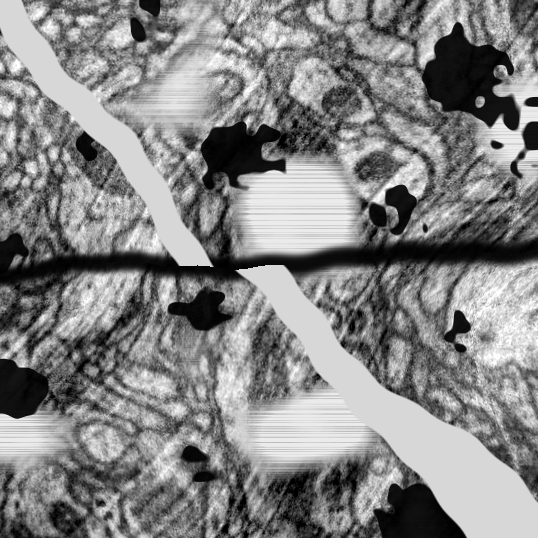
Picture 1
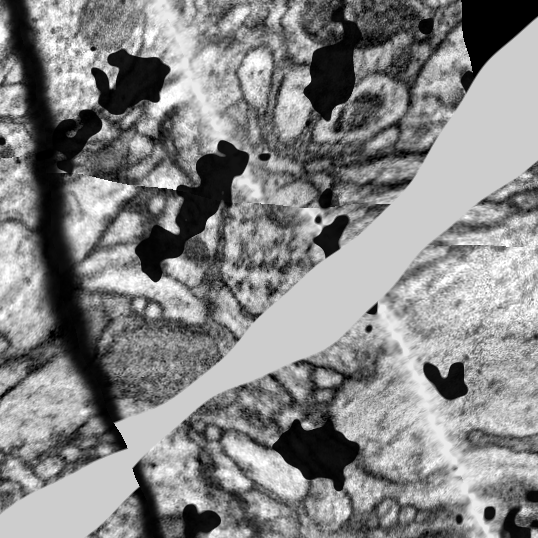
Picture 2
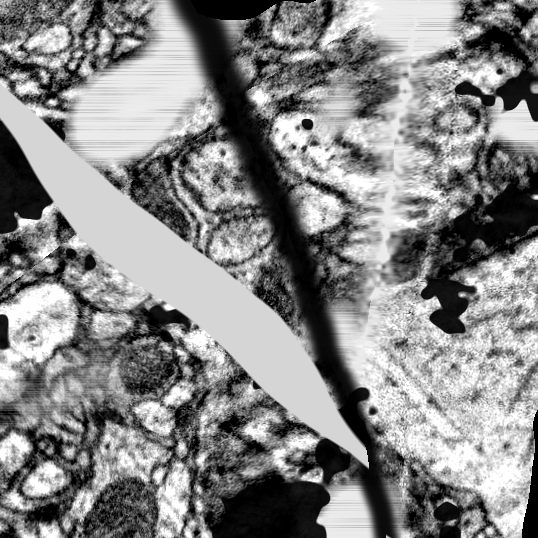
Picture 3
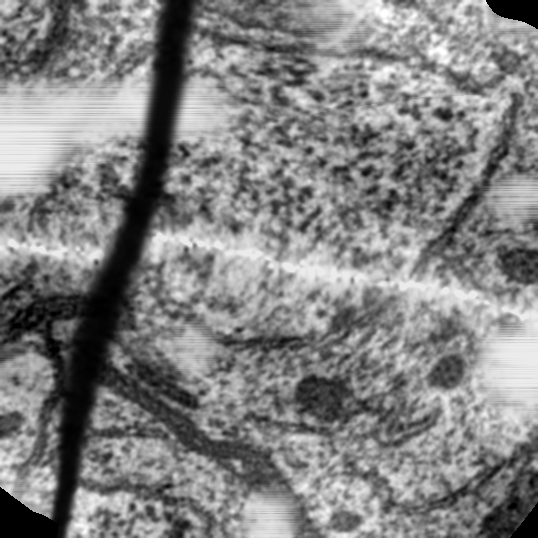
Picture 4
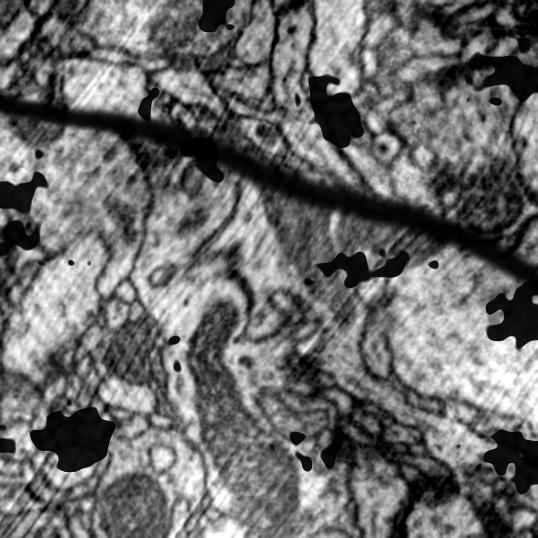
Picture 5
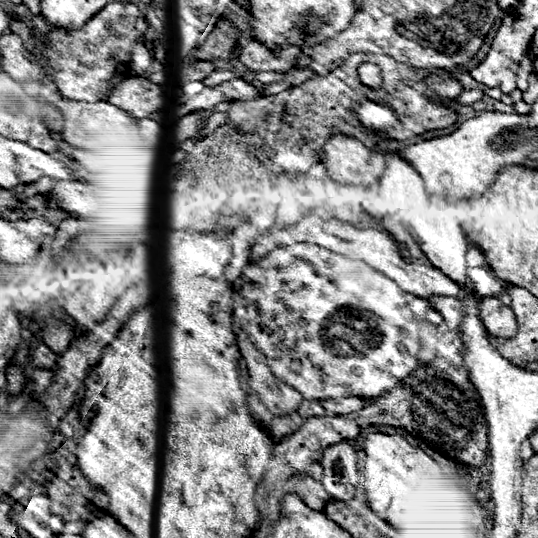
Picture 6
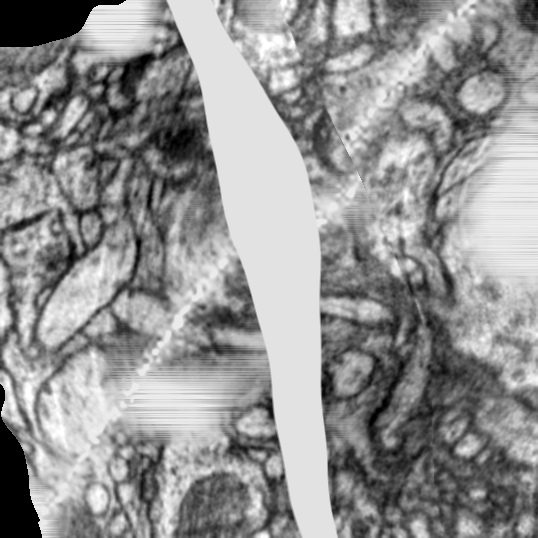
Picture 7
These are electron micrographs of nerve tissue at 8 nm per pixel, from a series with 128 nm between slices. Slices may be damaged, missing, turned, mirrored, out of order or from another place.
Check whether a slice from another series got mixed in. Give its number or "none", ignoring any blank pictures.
4

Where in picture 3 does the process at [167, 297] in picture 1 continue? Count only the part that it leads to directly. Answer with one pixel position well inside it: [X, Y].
[110, 323]

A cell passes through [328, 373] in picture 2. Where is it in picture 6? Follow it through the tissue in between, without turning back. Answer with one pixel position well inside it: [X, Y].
[245, 235]

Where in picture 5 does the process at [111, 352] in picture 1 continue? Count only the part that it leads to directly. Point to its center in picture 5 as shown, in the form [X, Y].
[74, 387]

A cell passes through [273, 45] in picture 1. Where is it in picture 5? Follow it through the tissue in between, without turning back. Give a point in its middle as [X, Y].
[253, 84]

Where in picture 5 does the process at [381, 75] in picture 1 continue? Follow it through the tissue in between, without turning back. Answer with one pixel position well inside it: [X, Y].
[379, 179]

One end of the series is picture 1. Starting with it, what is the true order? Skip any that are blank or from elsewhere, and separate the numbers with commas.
1, 5, 3, 7, 2, 6

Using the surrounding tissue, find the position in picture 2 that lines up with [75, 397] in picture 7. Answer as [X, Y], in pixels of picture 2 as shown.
[62, 378]

